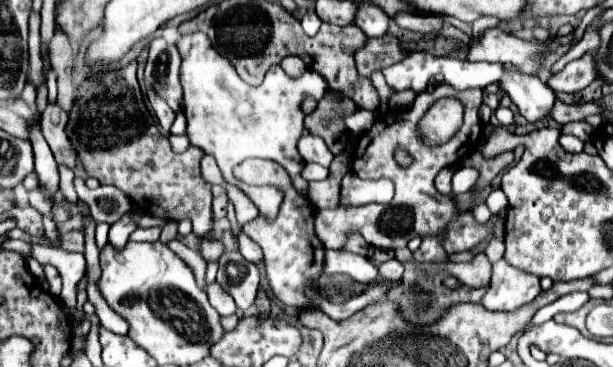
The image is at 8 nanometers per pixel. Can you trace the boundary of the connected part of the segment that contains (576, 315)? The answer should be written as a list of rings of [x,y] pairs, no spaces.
[[[584,305],[582,309],[578,309],[578,311],[574,311],[574,313],[558,313],[556,317],[554,317],[554,321],[556,323],[564,323],[564,325],[572,325],[572,327],[576,327],[576,329],[580,329],[584,335],[586,335],[586,329],[584,329],[584,317],[588,315],[588,311],[590,311],[590,305]]]

